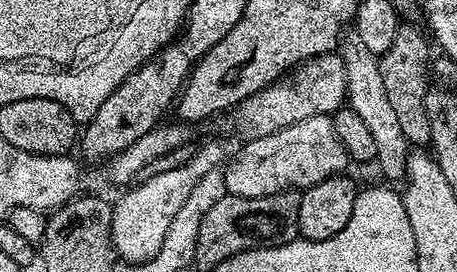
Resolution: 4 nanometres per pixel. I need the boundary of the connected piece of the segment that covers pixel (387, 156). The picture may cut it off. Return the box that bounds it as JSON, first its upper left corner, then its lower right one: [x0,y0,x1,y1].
[340,30,412,181]

